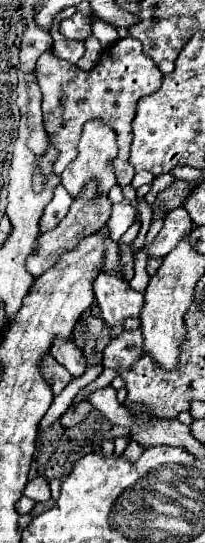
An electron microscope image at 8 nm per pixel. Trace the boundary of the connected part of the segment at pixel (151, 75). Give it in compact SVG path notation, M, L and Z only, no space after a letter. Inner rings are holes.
M132 37L118 39L108 49L102 51L100 61L88 73L80 71L72 63L58 59L50 51L46 51L38 59L36 71L38 71L38 85L44 95L42 99L44 125L46 125L46 131L54 135L54 141L58 147L54 173L60 175L70 165L70 161L77 156L82 125L90 117L96 117L116 131L118 155L112 161L112 169L114 169L118 185L129 185L134 177L134 169L132 165L128 165L128 151L132 141L130 123L136 115L136 101L144 95L154 93L162 83L160 69L154 65L154 61L148 55L144 55L140 41ZM60 99L64 99L64 103L60 103Z

